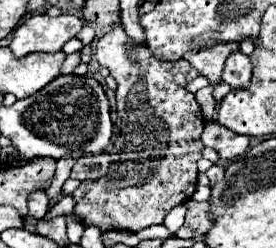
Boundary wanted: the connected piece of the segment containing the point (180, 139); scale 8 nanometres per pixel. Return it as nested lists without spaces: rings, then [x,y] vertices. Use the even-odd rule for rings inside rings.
[[[113,23],[111,31],[105,33],[95,43],[97,61],[111,71],[117,81],[117,121],[113,127],[113,143],[111,143],[111,171],[95,181],[83,181],[75,195],[75,213],[81,217],[85,225],[97,225],[101,231],[123,229],[123,231],[141,231],[151,225],[161,225],[163,217],[179,203],[191,199],[197,187],[197,161],[201,159],[199,141],[201,131],[205,127],[205,119],[195,101],[195,95],[185,87],[197,77],[197,71],[185,61],[159,61],[149,55],[145,47],[131,47],[129,37],[125,35],[121,23]]]

